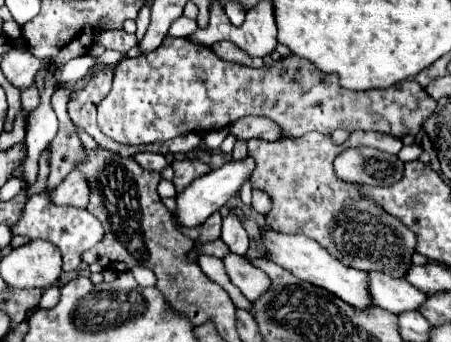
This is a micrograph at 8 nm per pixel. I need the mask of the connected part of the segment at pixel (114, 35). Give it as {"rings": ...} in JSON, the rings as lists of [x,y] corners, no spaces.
{"rings":[[[106,31],[106,33],[100,33],[98,43],[102,43],[106,49],[114,49],[114,51],[118,51],[122,55],[126,55],[134,45],[138,45],[136,35],[130,35],[126,31]]]}

